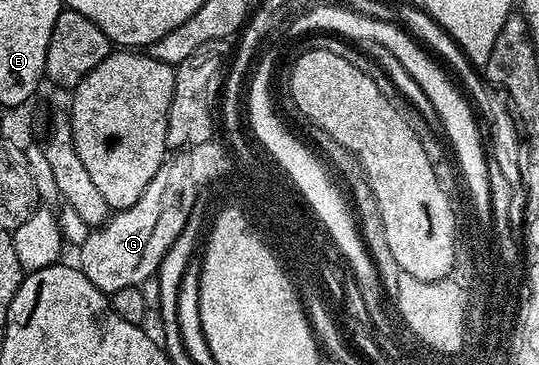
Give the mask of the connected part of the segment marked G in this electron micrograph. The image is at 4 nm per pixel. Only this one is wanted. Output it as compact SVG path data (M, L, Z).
M119 210L110 213L103 225L90 229L86 242L79 247L81 262L79 268L106 295L114 294L119 288L140 286L156 275L163 256L174 240L183 232L190 214L180 215L175 220L164 216L157 218L153 210Z

